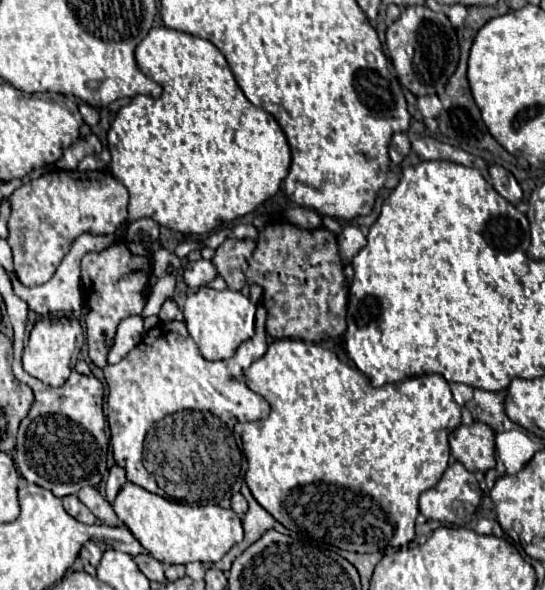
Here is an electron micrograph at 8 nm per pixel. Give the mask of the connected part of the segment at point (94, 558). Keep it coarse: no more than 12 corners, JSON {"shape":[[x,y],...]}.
{"shape":[[95,542],[81,548],[79,554],[93,568],[99,566],[103,552]]}

